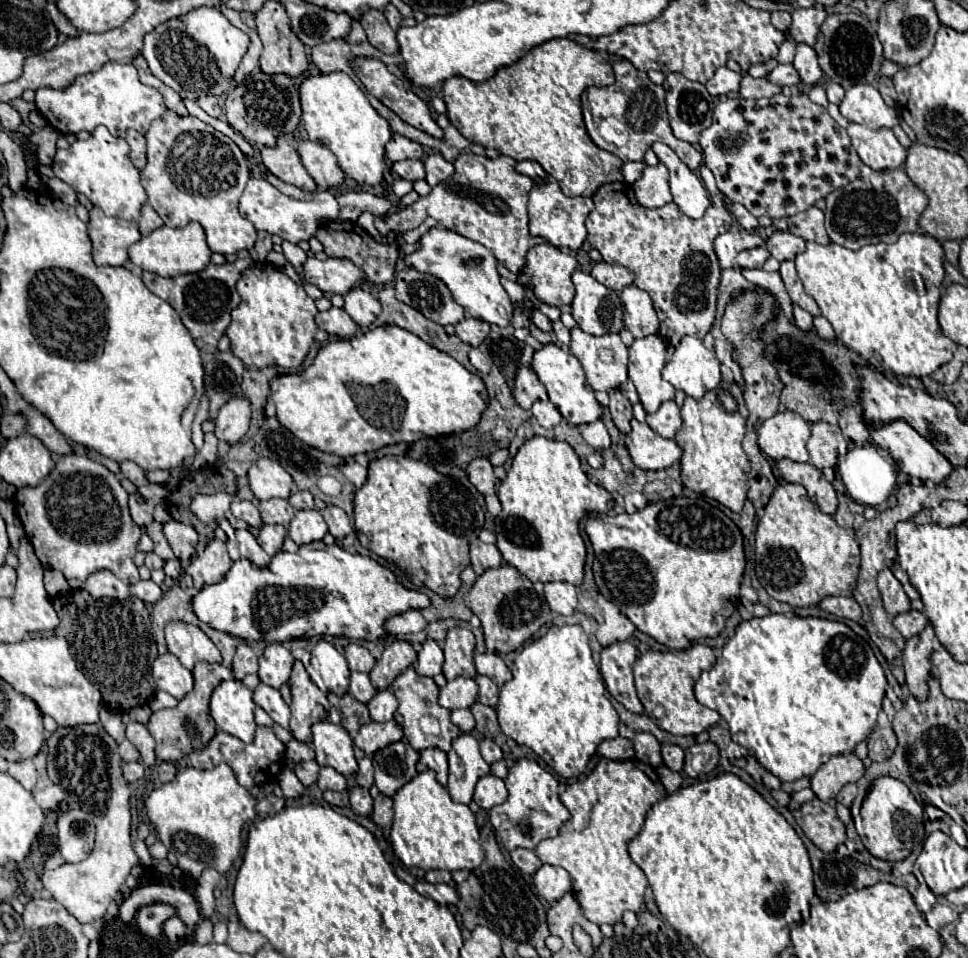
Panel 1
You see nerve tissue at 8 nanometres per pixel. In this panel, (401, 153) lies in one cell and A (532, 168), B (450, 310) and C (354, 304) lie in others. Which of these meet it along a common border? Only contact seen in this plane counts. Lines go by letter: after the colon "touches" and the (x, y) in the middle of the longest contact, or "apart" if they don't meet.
A: apart
B: apart
C: apart

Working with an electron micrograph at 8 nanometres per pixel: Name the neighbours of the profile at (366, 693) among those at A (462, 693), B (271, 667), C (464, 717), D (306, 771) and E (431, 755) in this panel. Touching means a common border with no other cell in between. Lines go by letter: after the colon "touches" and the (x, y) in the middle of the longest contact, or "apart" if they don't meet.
A: apart
B: apart
C: apart
D: apart
E: apart

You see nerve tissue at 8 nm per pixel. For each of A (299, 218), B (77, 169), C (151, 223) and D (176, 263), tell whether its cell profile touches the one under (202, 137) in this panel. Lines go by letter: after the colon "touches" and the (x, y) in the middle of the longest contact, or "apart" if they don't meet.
A: touches (238, 208)
B: touches (142, 186)
C: touches (156, 212)
D: touches (200, 225)

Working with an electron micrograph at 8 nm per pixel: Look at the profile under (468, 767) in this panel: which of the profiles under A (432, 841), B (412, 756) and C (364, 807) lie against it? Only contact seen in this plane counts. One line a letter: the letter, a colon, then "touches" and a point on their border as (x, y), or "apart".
A: touches (452, 798)
B: apart
C: apart

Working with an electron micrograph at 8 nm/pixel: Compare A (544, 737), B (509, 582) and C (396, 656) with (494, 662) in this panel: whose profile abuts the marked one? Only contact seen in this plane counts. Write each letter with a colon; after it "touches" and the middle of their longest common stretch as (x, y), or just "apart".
A: touches (508, 680)
B: touches (493, 652)
C: apart

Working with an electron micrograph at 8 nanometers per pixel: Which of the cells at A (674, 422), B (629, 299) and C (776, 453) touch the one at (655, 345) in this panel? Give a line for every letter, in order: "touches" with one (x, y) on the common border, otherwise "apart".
A: touches (660, 405)
B: touches (646, 335)
C: apart

